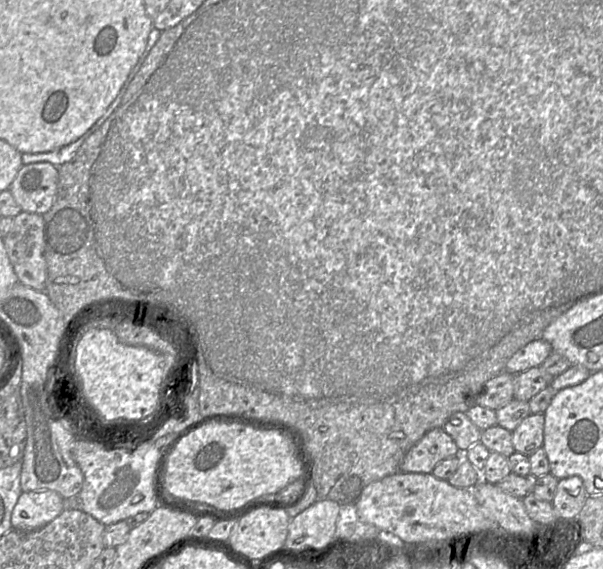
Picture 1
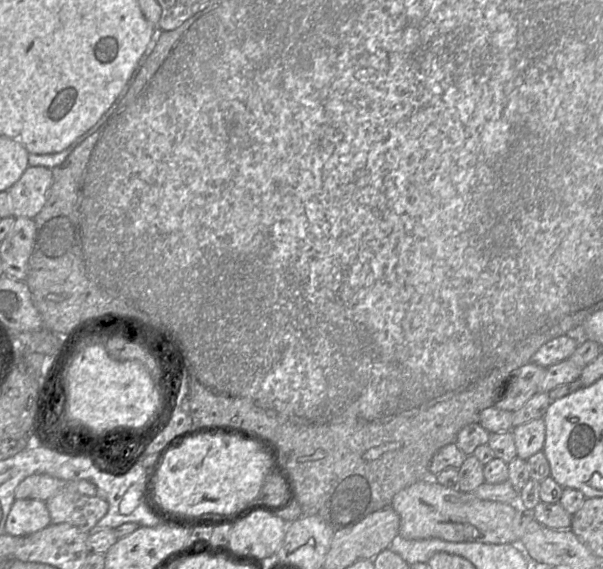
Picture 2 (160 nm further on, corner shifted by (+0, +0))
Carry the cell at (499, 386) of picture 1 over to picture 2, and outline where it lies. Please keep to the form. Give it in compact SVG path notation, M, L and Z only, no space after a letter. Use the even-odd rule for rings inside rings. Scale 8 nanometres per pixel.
M533 362L516 369L500 390L500 397L494 407L507 410L519 410L532 396L539 392L539 384L544 378L546 367Z

